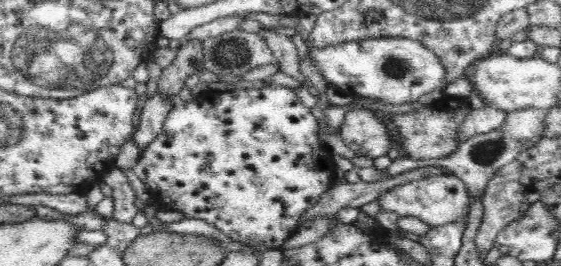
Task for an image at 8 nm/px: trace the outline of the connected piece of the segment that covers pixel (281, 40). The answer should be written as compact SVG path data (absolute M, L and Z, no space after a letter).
M261 27L258 34L273 52L275 61L279 63L280 71L299 80L303 87L311 88L308 79L299 70L300 58L292 39L281 33L266 30L264 27Z

